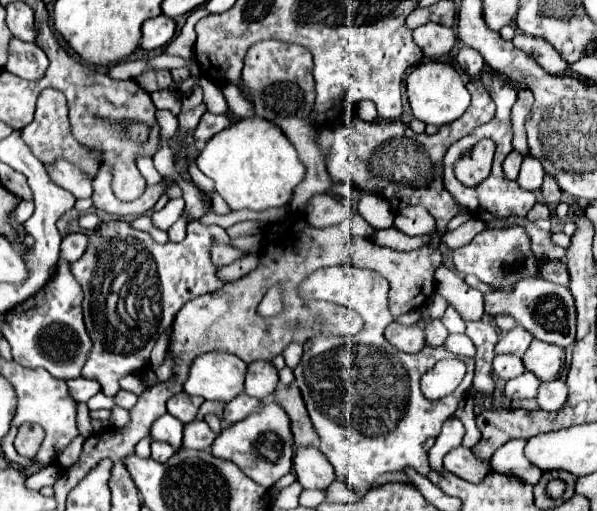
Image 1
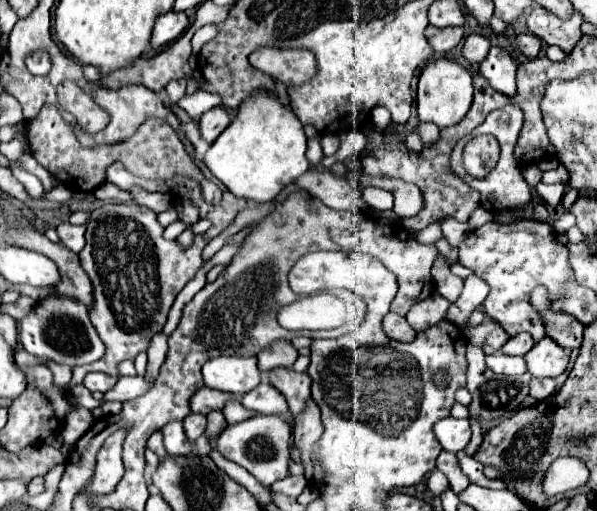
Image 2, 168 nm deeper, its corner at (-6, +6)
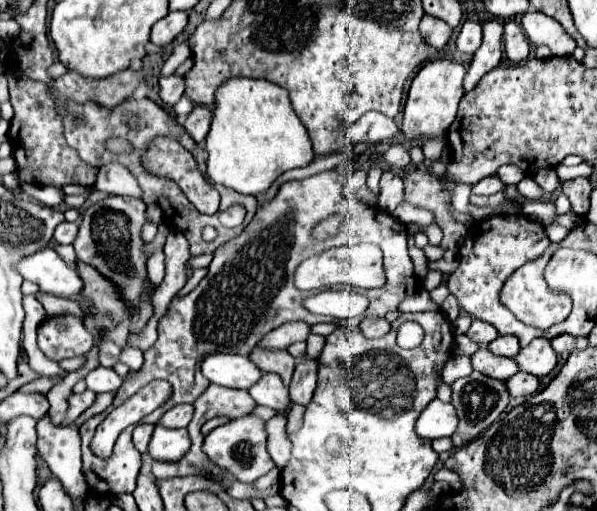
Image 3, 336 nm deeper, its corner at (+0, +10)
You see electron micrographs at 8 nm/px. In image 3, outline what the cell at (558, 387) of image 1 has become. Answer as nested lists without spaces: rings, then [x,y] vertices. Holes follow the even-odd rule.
[[[517,372],[511,380],[507,380],[507,392],[513,398],[527,398],[539,390],[539,378],[527,374],[527,372]]]

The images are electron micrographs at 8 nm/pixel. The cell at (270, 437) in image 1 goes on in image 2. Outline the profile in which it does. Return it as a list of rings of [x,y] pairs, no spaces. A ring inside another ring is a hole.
[[[257,414],[249,420],[225,428],[217,440],[217,450],[231,462],[251,472],[263,486],[289,476],[291,464],[291,426],[277,414]]]

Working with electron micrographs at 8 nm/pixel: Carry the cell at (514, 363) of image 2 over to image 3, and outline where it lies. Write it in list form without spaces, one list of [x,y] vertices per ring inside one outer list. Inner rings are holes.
[[[479,348],[471,356],[471,366],[473,366],[473,370],[477,370],[489,378],[495,378],[495,380],[509,380],[515,372],[519,372],[513,358],[495,356],[487,348]]]

